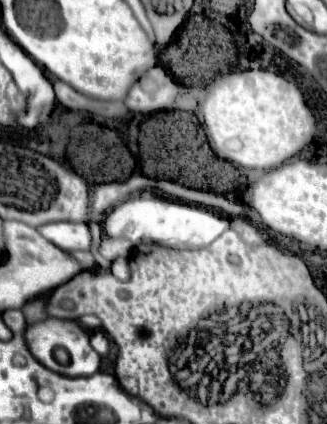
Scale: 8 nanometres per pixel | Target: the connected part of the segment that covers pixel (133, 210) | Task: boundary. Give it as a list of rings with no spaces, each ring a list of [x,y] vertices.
[[[131,196],[119,206],[115,206],[105,222],[103,222],[103,232],[109,238],[127,238],[133,244],[159,244],[165,248],[205,248],[209,246],[215,238],[219,238],[225,230],[229,228],[229,220],[221,218],[205,208],[199,206],[189,206],[181,202],[171,202],[163,198],[141,198],[141,196]]]

